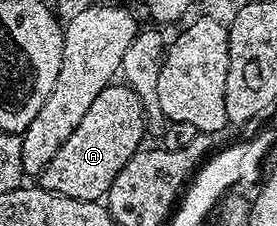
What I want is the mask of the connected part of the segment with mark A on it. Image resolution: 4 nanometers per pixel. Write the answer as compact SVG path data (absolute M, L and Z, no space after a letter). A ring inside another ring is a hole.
M125 83L104 87L104 91L96 95L92 107L88 107L84 119L80 119L80 127L68 135L64 147L56 151L52 163L44 167L40 174L41 188L68 199L102 201L110 192L116 175L120 175L124 163L128 163L128 159L143 148L142 136L145 133L148 133L146 106L137 91Z

